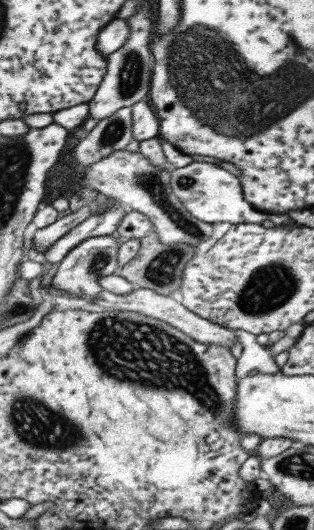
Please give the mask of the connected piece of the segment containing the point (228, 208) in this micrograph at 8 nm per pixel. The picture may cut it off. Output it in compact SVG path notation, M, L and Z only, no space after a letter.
M192 161L184 168L171 169L170 185L176 198L183 204L184 211L195 220L210 225L216 222L227 222L231 226L244 222L260 225L264 220L269 220L274 226L294 224L294 221L289 220L286 213L275 214L256 211L242 198L242 186L240 186L238 178L212 163Z

